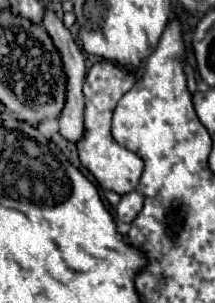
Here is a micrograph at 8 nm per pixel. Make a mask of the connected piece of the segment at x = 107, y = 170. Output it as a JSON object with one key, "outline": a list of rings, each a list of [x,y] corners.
{"outline":[[[97,61],[87,77],[85,77],[85,85],[83,85],[83,95],[85,95],[85,133],[77,143],[77,151],[79,151],[79,159],[81,165],[89,169],[89,173],[93,173],[93,177],[97,179],[97,183],[103,189],[115,191],[119,195],[125,195],[129,191],[135,191],[139,177],[143,173],[143,161],[139,155],[123,149],[113,137],[111,137],[111,115],[113,109],[119,101],[119,97],[123,97],[123,93],[127,93],[127,89],[131,89],[131,85],[135,85],[137,77],[131,69],[125,69],[119,63],[113,61]]]}

